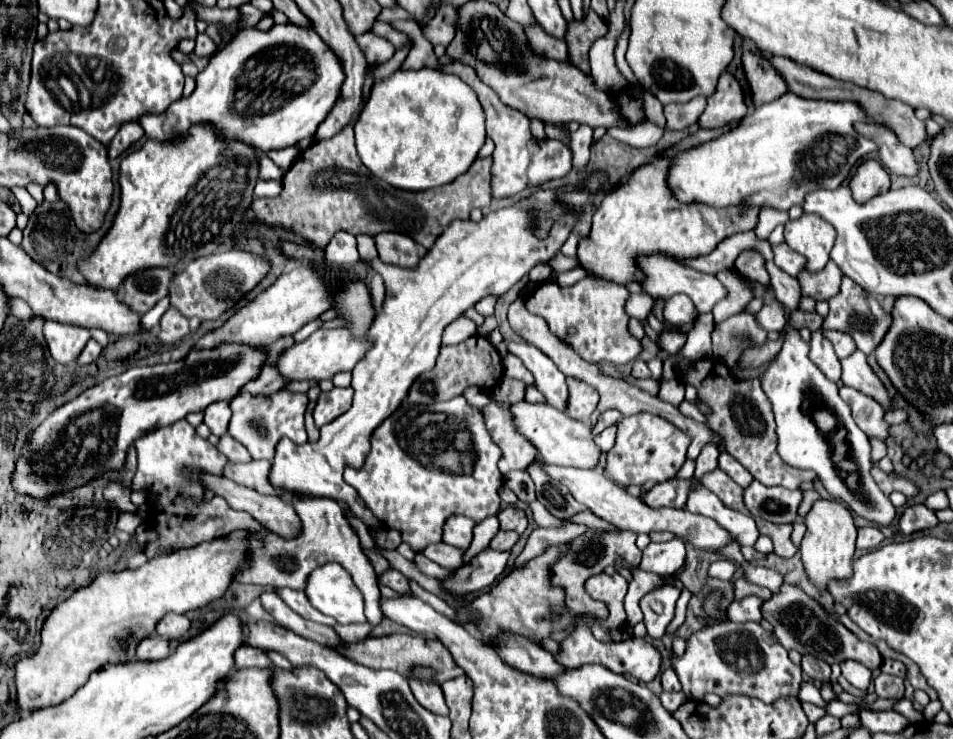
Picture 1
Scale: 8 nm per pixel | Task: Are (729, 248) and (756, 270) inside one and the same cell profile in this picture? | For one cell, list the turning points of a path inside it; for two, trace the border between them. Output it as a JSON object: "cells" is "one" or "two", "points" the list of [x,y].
{"cells":"two","points":[[735,268],[735,262],[738,258],[738,255],[740,255],[740,253],[743,253],[744,251],[757,251],[758,253],[763,255],[765,261]]}

